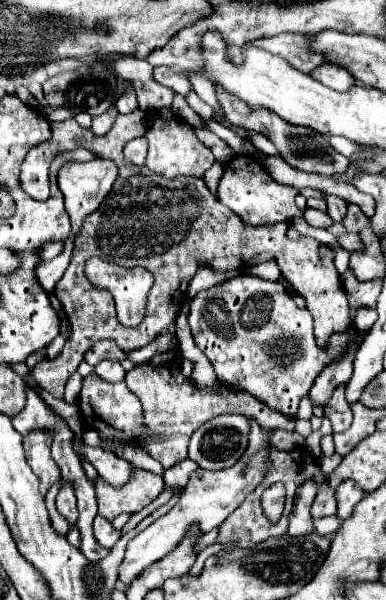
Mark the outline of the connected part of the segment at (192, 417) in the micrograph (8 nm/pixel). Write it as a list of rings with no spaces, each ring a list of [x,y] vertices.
[[[154,362],[140,364],[126,374],[126,384],[138,396],[144,408],[144,428],[148,434],[144,434],[138,440],[138,446],[146,450],[154,460],[158,460],[164,466],[164,470],[188,458],[188,440],[192,432],[218,414],[246,414],[256,418],[258,424],[264,428],[294,430],[294,420],[284,418],[280,412],[270,410],[252,394],[226,388],[220,388],[218,392],[198,390],[188,378],[180,374],[178,366],[174,366],[172,372],[172,364],[154,364]]]

